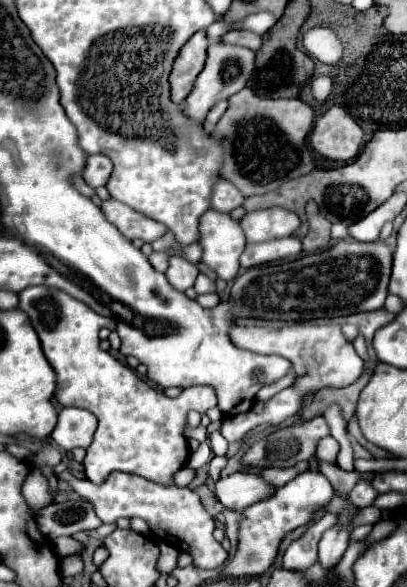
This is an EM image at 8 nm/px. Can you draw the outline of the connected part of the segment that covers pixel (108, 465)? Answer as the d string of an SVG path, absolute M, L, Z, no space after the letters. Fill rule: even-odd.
M36 285L20 293L20 309L30 317L42 349L58 375L56 399L62 407L78 407L96 415L98 429L84 457L86 477L102 483L112 471L134 473L154 483L172 485L172 477L188 461L190 449L182 435L186 413L206 413L218 399L212 387L188 387L176 399L142 381L134 369L122 365L100 348L99 331L116 328L116 323L92 311L62 289Z

